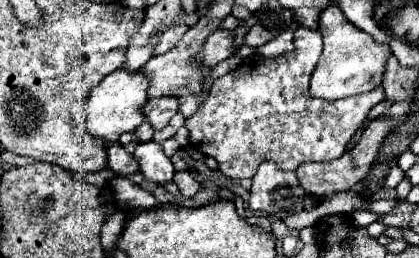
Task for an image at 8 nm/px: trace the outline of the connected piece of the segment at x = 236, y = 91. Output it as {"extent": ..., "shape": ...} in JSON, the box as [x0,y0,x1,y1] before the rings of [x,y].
{"extent":[184,26,384,178],"shape":[[[300,26],[294,32],[292,52],[276,58],[260,58],[258,54],[246,58],[236,70],[216,78],[202,106],[192,116],[186,118],[184,126],[190,132],[190,142],[202,154],[214,158],[222,174],[230,178],[252,178],[256,174],[256,166],[266,160],[272,160],[274,164],[278,164],[278,168],[292,172],[306,162],[332,162],[344,154],[346,144],[356,134],[356,130],[364,124],[368,112],[378,102],[384,100],[382,86],[376,86],[370,92],[348,96],[336,102],[312,98],[308,94],[308,86],[310,86],[310,74],[318,62],[318,38],[320,38],[318,30]]]}

